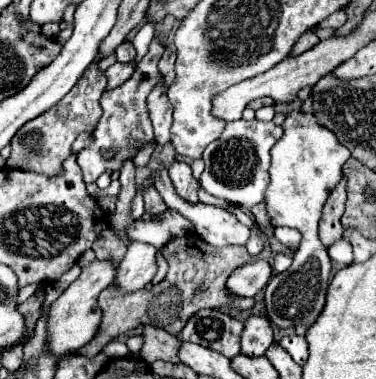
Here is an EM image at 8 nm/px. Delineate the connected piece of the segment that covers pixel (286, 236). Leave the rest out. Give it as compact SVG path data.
M276 227L274 235L276 235L276 239L278 239L284 247L288 247L288 249L292 249L292 247L296 247L296 245L300 243L300 231L290 229L290 227Z

